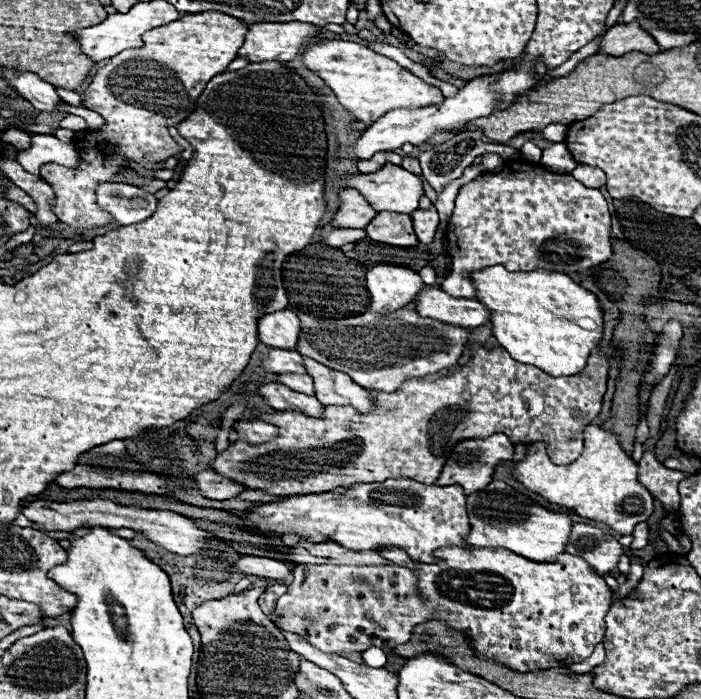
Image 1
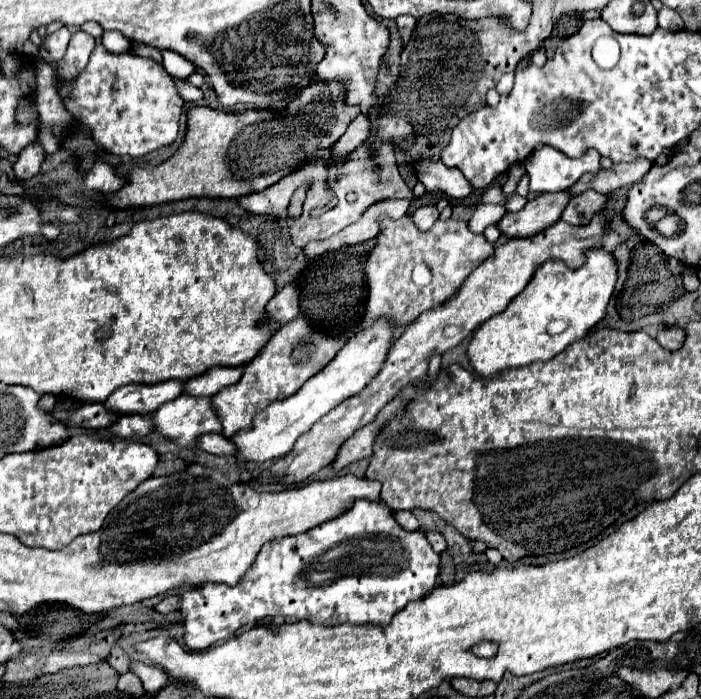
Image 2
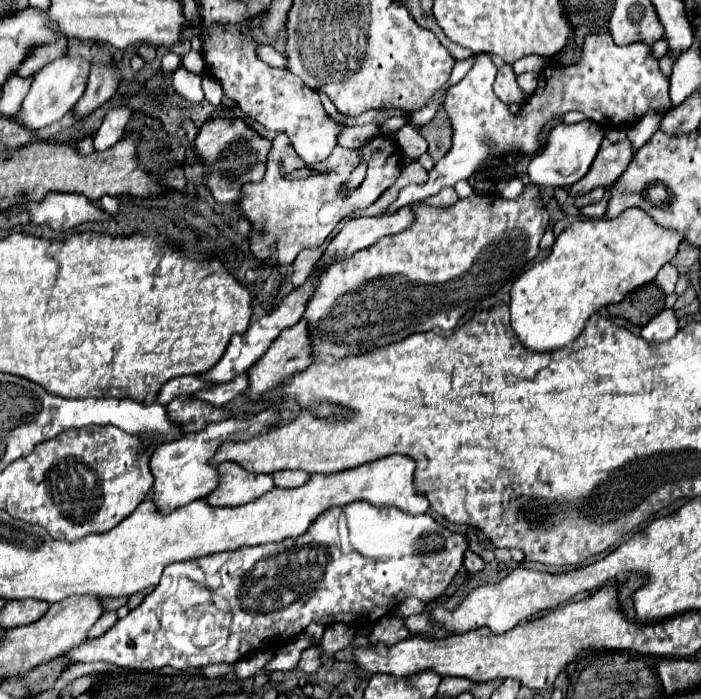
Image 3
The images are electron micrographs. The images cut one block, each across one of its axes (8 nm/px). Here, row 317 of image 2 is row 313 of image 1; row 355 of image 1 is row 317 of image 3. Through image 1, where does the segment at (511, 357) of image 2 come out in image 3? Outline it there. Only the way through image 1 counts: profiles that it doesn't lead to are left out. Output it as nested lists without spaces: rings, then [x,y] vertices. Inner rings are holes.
[[[628,208],[628,212],[622,212],[620,218],[614,220],[600,218],[574,222],[556,238],[550,254],[542,262],[534,264],[514,280],[510,288],[510,324],[514,334],[520,344],[532,352],[554,352],[568,346],[584,332],[592,314],[600,312],[604,306],[622,302],[628,292],[652,282],[658,270],[678,252],[680,242],[678,232],[660,228],[646,212],[640,212],[640,208]]]

